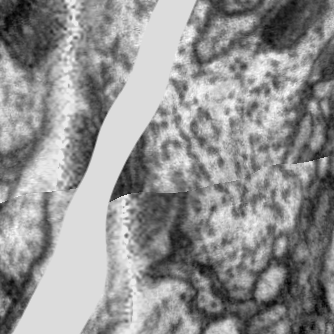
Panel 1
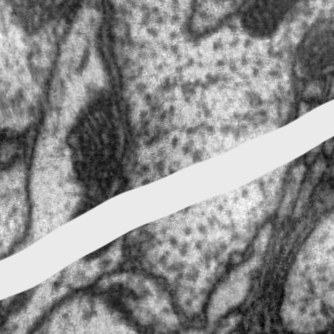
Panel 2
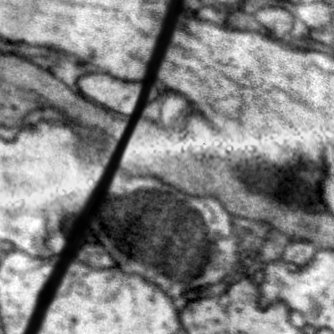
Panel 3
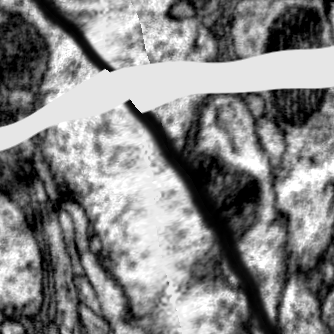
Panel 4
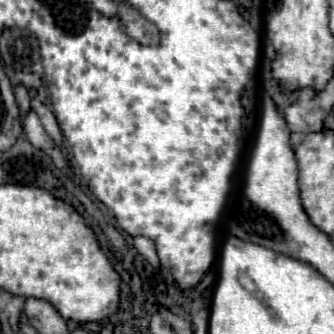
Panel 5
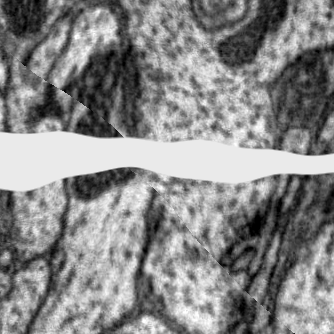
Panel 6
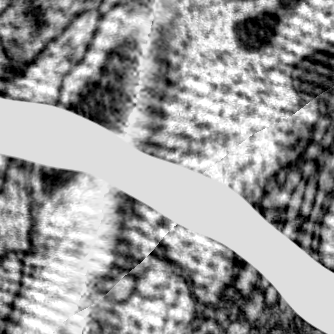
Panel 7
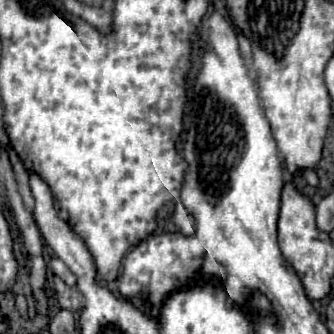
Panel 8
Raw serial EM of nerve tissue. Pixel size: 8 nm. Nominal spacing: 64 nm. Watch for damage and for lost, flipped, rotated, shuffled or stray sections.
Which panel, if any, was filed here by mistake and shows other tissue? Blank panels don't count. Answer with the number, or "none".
3

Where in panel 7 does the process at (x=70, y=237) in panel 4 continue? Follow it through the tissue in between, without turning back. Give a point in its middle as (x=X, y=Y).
(x=250, y=274)

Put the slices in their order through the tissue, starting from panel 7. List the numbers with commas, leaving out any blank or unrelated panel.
7, 6, 4, 8, 2, 1, 5

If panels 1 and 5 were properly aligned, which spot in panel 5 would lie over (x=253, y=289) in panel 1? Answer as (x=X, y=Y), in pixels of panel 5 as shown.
(x=173, y=283)

